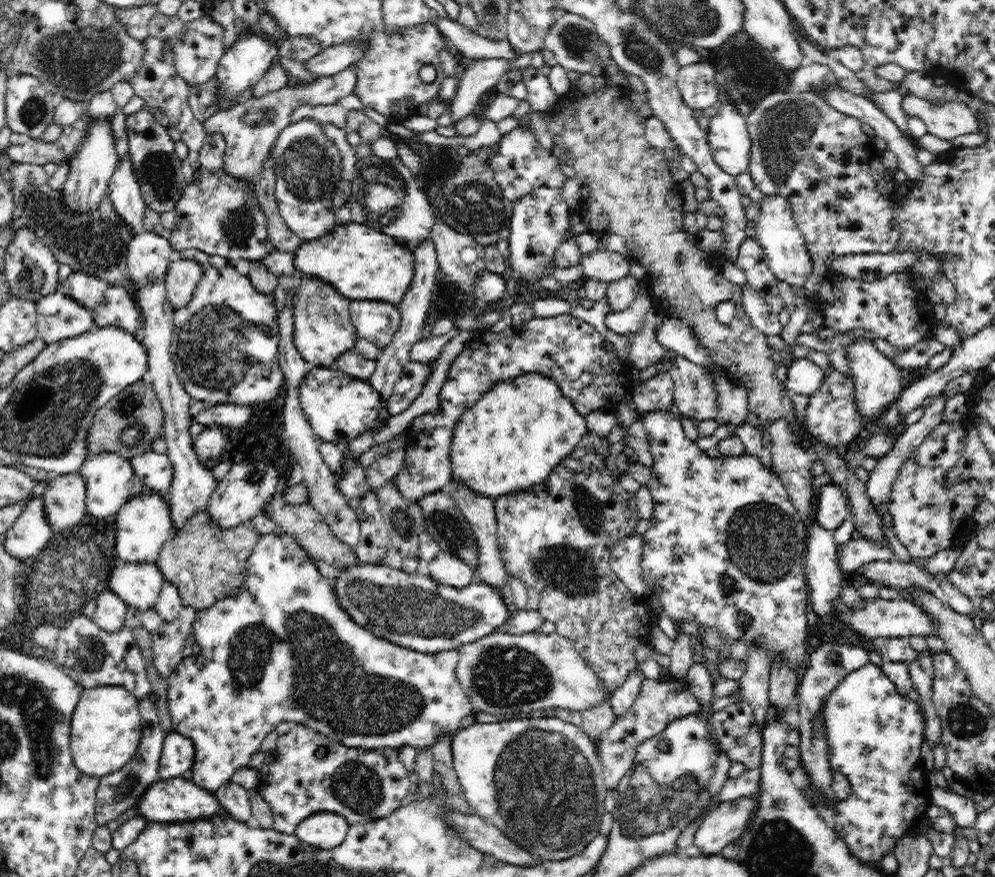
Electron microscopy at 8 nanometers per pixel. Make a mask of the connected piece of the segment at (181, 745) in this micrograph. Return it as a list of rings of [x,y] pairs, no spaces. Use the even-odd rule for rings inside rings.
[[[174,730],[167,733],[162,743],[158,775],[160,780],[182,777],[192,769],[194,762],[194,743]]]

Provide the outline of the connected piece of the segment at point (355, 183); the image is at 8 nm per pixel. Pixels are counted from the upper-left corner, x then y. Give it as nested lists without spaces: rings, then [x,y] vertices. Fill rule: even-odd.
[[[373,154],[358,160],[355,169],[356,174],[351,181],[351,221],[391,236],[414,257],[416,248],[426,240],[431,240],[436,214],[428,197],[416,187],[410,168],[400,157],[384,160]]]

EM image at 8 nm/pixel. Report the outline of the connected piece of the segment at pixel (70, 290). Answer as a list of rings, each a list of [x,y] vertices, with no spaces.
[[[74,271],[64,282],[65,296],[78,303],[80,307],[93,310],[102,301],[104,292],[110,284],[104,280],[93,278],[85,273]]]

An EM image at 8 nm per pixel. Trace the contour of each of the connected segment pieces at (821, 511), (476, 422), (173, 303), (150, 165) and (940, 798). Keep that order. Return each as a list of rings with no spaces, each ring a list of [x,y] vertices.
[[[830,482],[818,488],[813,520],[822,528],[833,531],[850,513],[848,495],[842,487]]]
[[[536,372],[522,374],[512,380],[512,382],[500,382],[496,386],[492,386],[492,390],[486,392],[466,413],[462,414],[460,422],[456,422],[456,428],[453,430],[453,439],[449,447],[449,455],[451,460],[451,480],[461,482],[468,490],[479,494],[480,496],[487,496],[494,501],[500,496],[508,494],[522,493],[523,490],[530,489],[531,486],[542,484],[549,477],[550,471],[558,466],[562,460],[568,459],[571,452],[574,452],[576,446],[583,440],[587,433],[587,422],[584,417],[580,416],[576,408],[570,402],[570,399],[564,397],[559,391],[557,384],[546,378],[542,374]]]
[[[175,257],[165,279],[168,303],[174,312],[185,308],[194,297],[203,276],[202,266],[194,261]]]
[[[146,108],[127,114],[124,124],[127,132],[127,154],[134,176],[140,182],[141,195],[147,208],[160,215],[174,211],[182,198],[186,178],[182,175],[182,161],[176,155],[170,133],[156,121],[153,112]]]
[[[936,786],[931,788],[931,803],[939,808],[948,810],[957,828],[974,829],[977,822],[977,810],[974,807],[972,800],[954,793],[952,790],[945,790]]]

